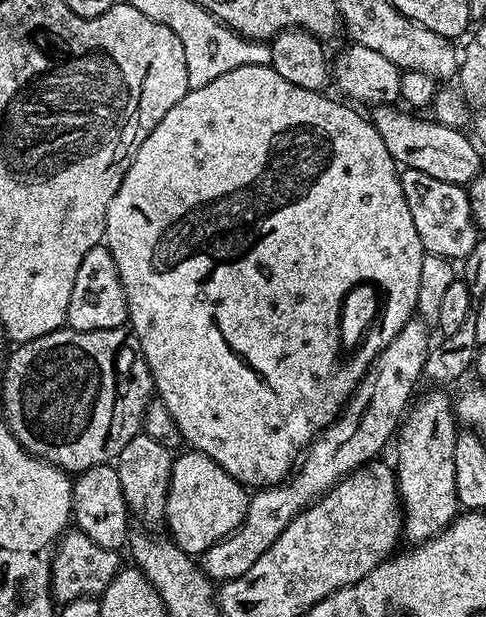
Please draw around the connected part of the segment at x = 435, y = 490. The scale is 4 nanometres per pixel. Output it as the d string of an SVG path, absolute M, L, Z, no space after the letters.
M439 387L432 388L432 393L420 396L408 408L398 430L397 445L399 450L395 453L393 468L395 470L395 483L399 486L399 503L403 514L402 536L411 540L411 543L427 541L436 537L442 529L446 529L455 520L461 506L457 499L457 483L455 482L455 468L453 467L453 451L457 436L457 422L453 414L453 401L446 397L444 390Z

